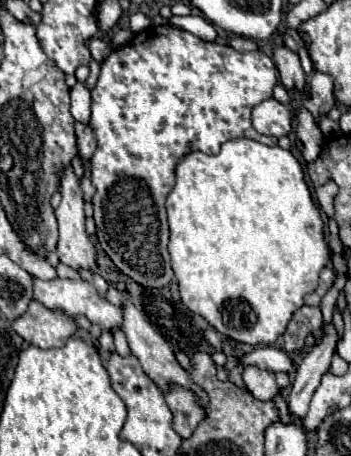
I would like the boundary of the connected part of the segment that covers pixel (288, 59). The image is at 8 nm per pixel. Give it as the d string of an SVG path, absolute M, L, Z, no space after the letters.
M280 46L274 50L274 64L280 72L280 80L282 80L282 86L286 90L298 90L300 94L304 92L304 86L306 86L306 74L300 66L300 60L294 52L290 52L286 46Z

